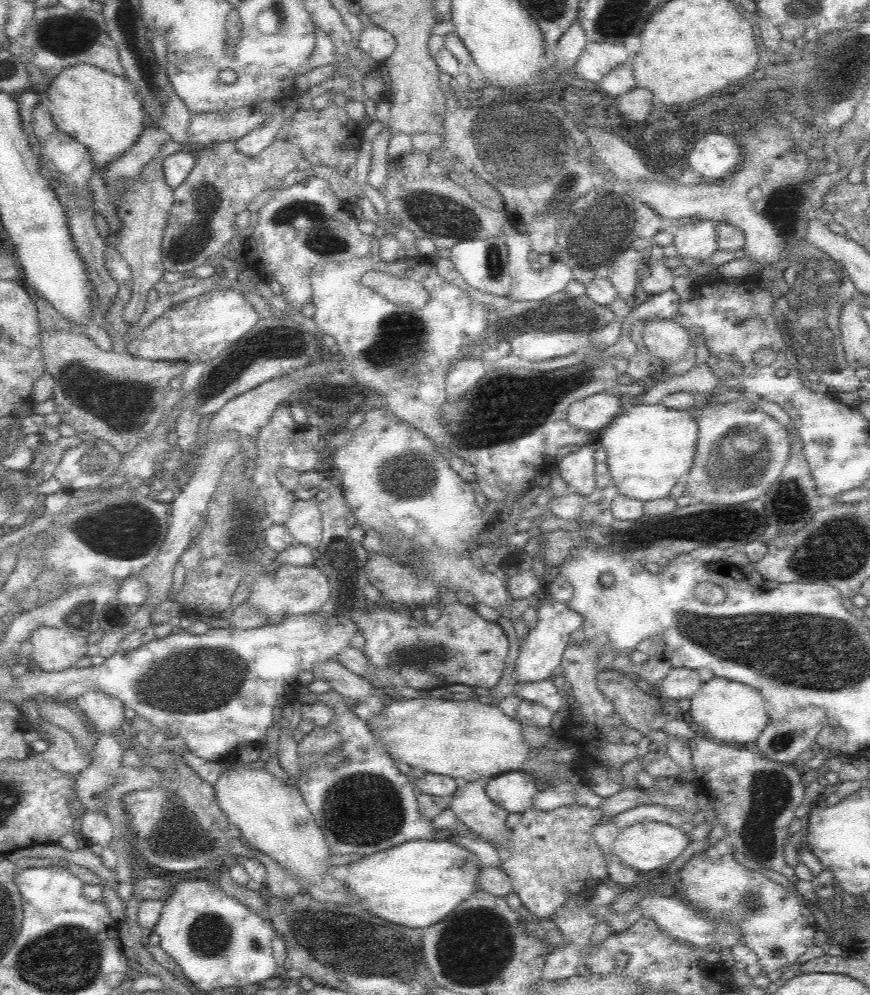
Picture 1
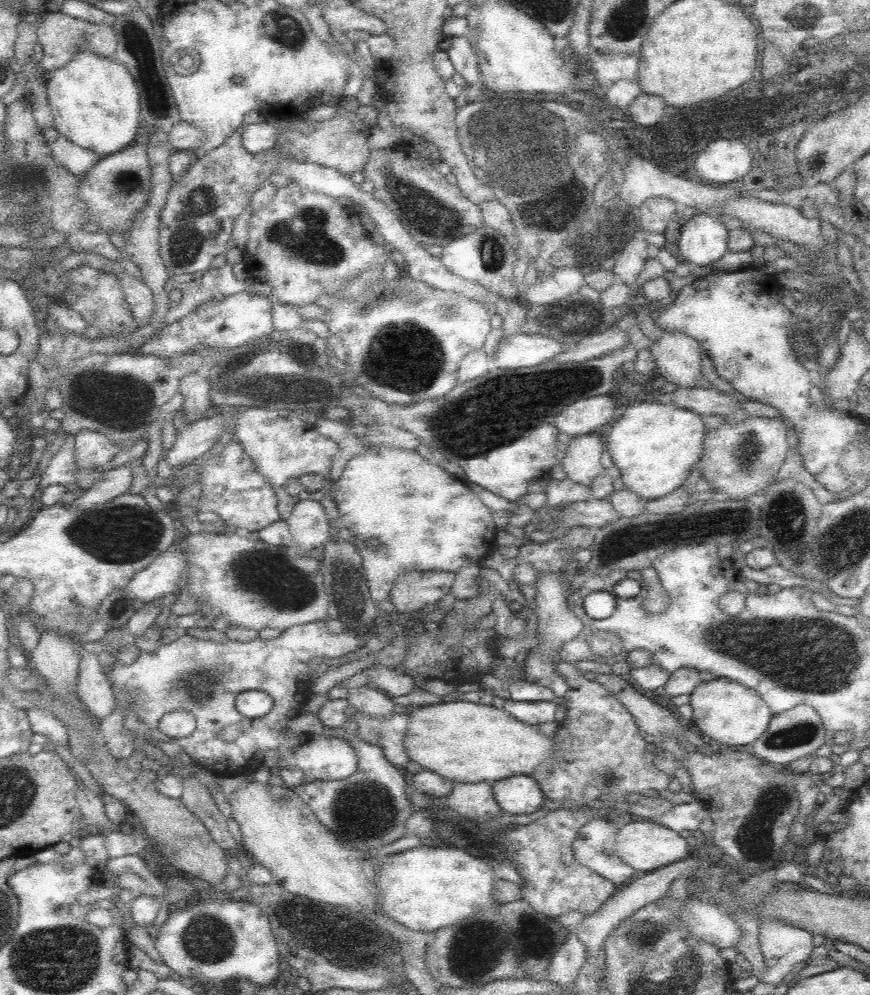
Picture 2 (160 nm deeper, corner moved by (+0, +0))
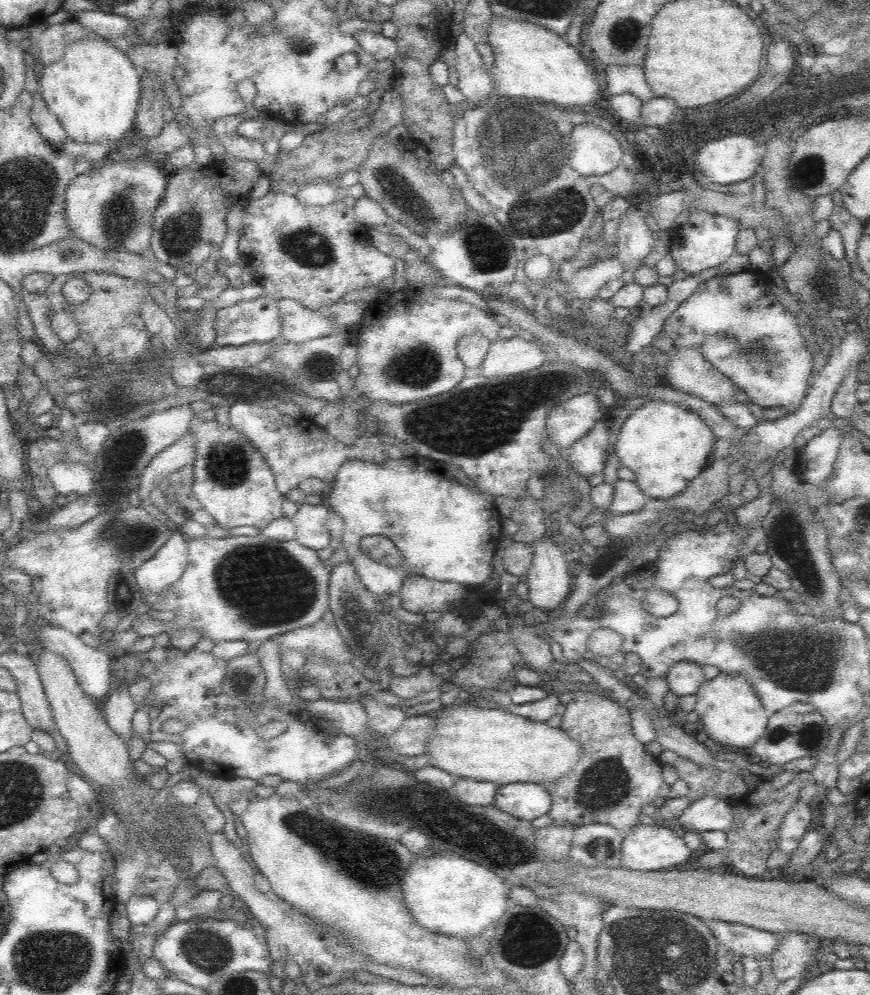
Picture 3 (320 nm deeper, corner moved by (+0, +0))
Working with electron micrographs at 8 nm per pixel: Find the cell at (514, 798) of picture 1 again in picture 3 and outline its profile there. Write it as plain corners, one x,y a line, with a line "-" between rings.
514,782
497,790
494,807
510,816
532,821
546,815
551,805
550,793
543,784

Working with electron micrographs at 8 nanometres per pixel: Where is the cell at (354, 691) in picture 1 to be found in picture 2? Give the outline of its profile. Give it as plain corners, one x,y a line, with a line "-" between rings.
357,679
348,680
350,689
348,690
348,704
351,712
363,712
368,716
382,718
394,712
394,702
384,692
369,685
362,685

